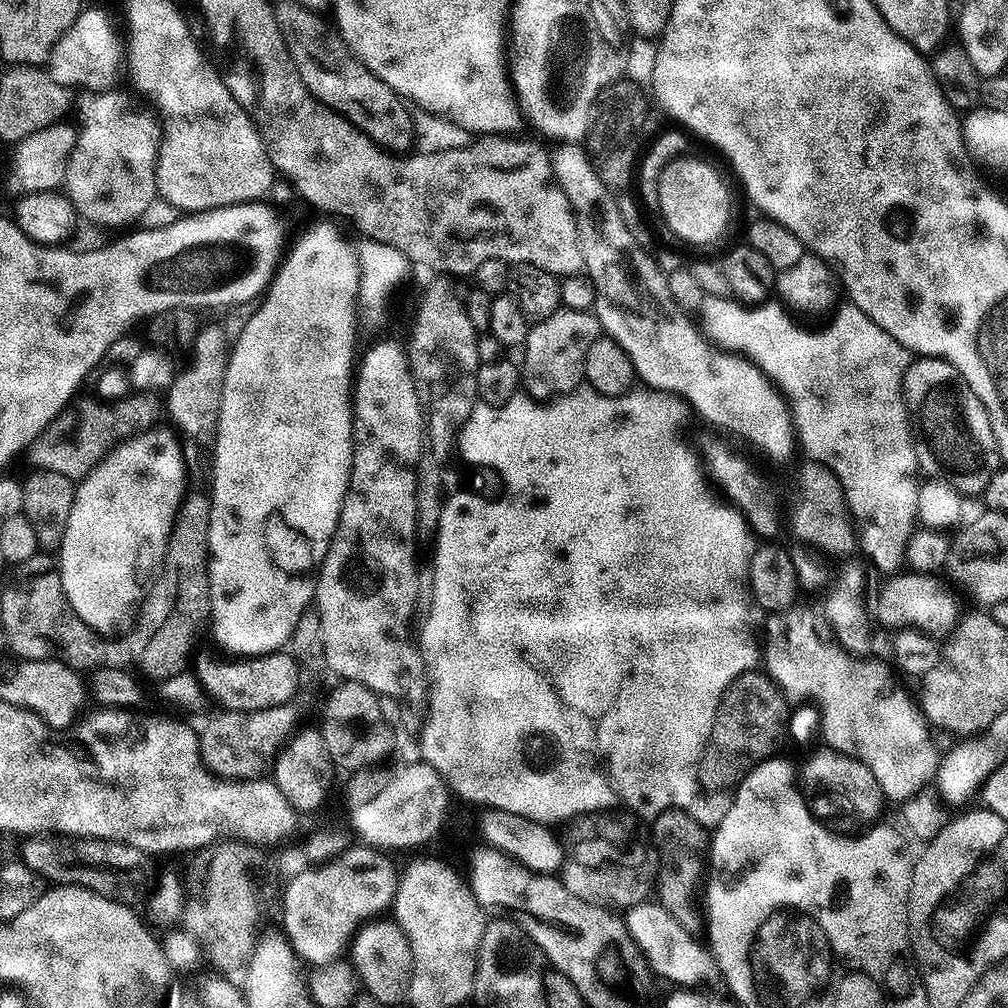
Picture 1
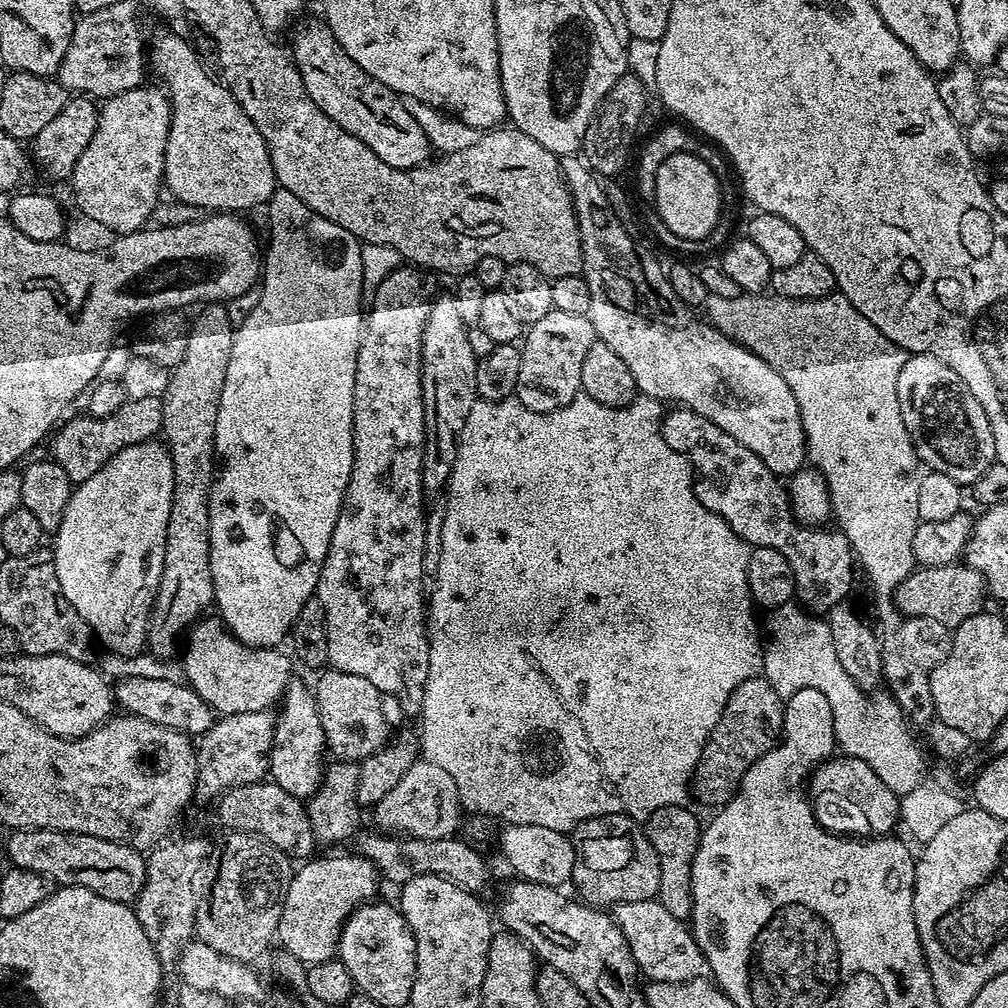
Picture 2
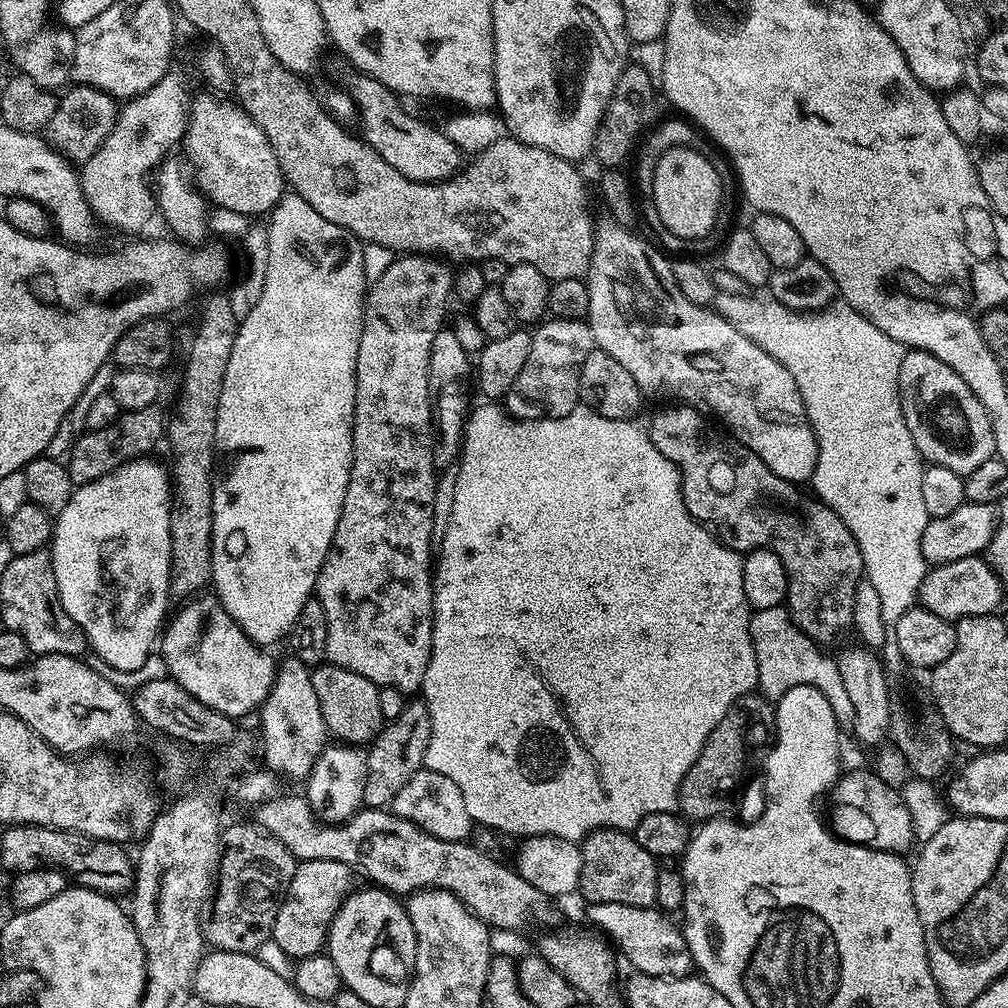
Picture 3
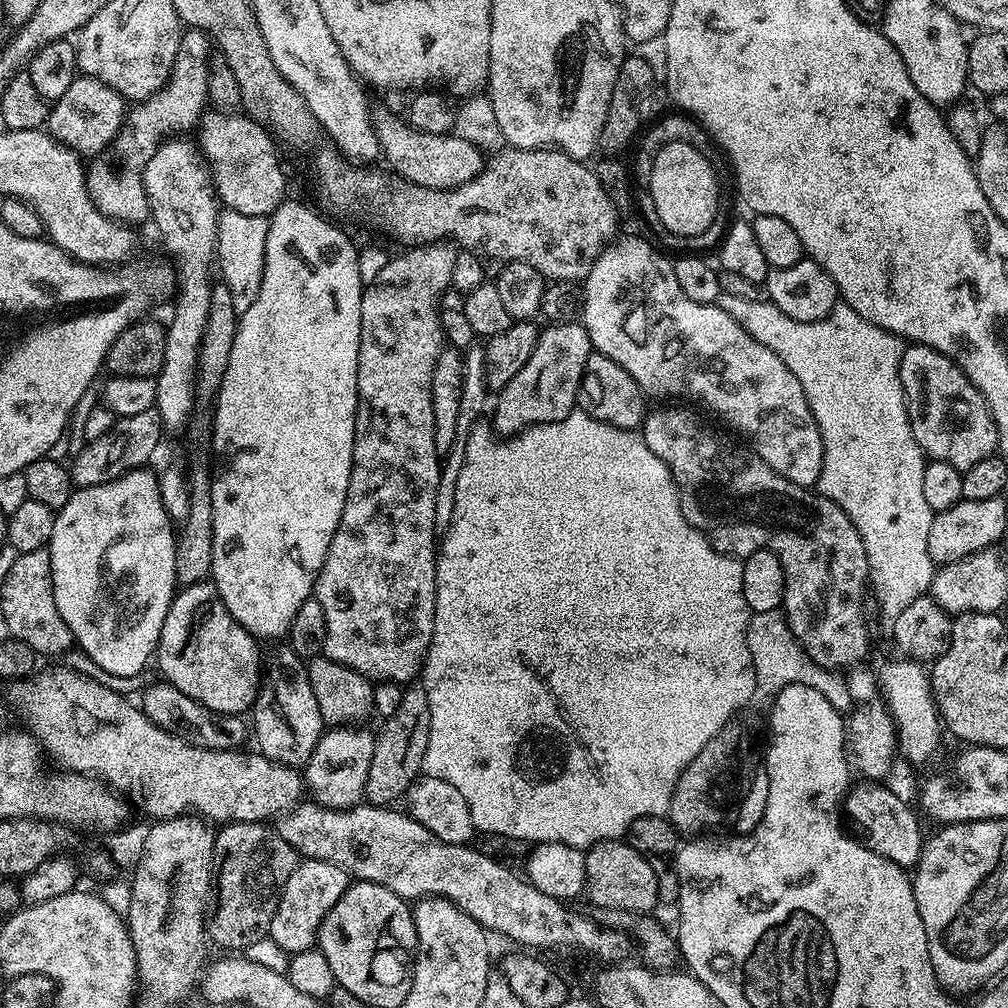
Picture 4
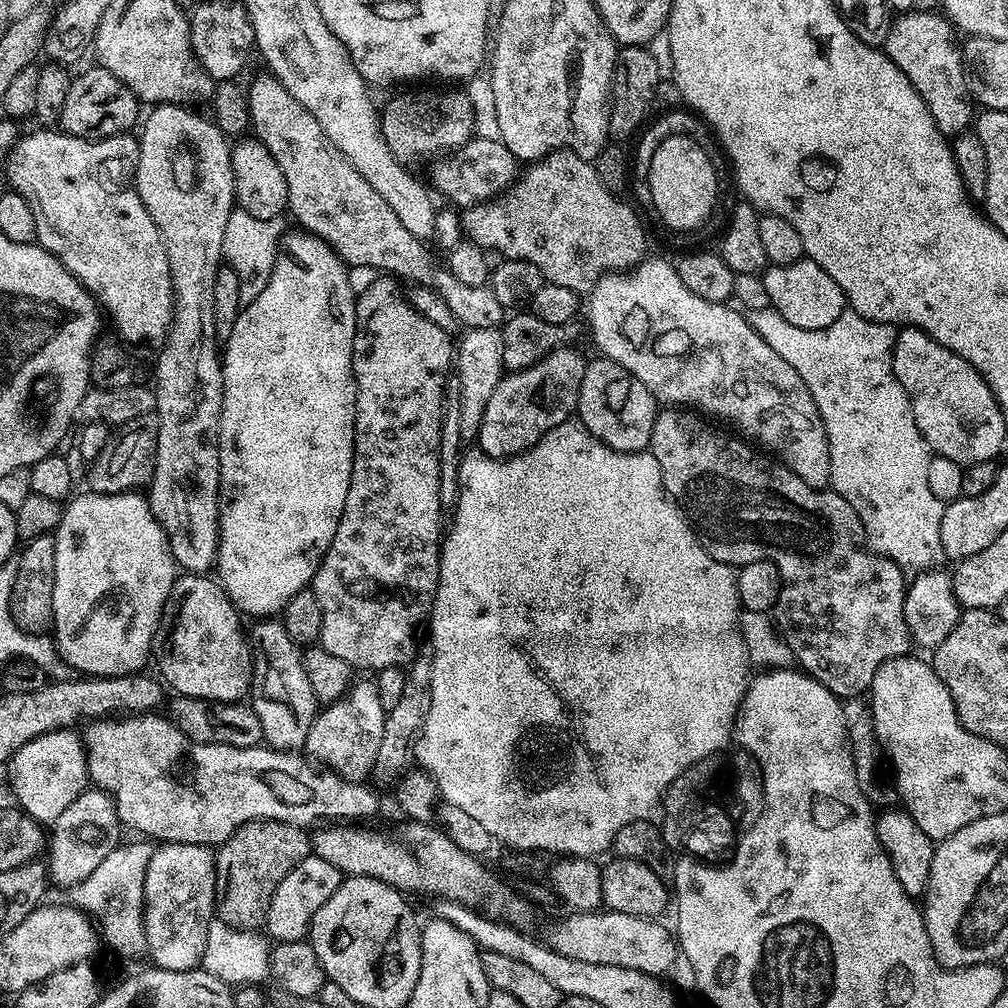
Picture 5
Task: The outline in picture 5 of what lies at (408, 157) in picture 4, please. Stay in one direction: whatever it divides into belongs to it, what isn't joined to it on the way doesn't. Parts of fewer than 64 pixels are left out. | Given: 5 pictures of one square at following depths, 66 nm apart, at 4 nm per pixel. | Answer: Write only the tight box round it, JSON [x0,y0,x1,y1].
[432,138,518,206]

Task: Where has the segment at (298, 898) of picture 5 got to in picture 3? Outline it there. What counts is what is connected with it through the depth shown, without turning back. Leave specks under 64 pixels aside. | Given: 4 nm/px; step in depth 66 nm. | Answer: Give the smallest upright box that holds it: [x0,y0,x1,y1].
[272,860,354,957]

